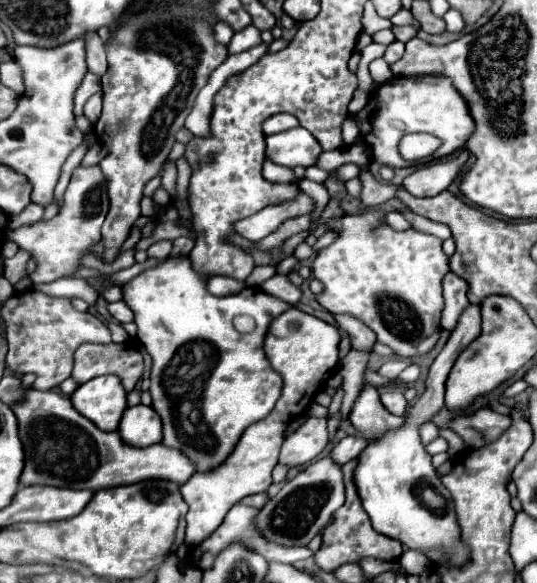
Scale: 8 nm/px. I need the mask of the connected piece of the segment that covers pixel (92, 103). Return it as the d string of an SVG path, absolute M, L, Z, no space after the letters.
M91 96L87 102L85 102L85 116L95 122L101 114L101 96Z

